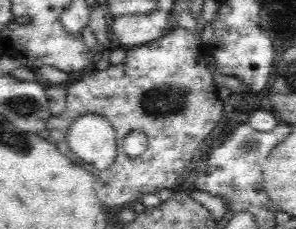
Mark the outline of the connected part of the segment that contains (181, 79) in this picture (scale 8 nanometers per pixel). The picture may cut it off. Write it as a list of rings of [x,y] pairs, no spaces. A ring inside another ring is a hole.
[[[177,26],[160,39],[128,49],[121,64],[113,64],[106,70],[96,70],[82,80],[76,81],[71,88],[67,88],[65,110],[47,121],[46,134],[49,134],[47,137],[56,143],[65,156],[70,156],[66,134],[69,126],[79,117],[99,115],[111,123],[116,134],[116,159],[104,171],[93,172],[93,168],[89,168],[89,172],[95,174],[95,192],[103,206],[119,206],[119,204],[130,206],[142,196],[157,193],[161,188],[177,189],[182,184],[187,170],[186,165],[194,153],[199,153],[199,146],[213,132],[213,128],[223,115],[223,101],[219,100],[217,86],[209,69],[206,56],[201,55],[200,45],[193,37],[193,33]],[[137,128],[147,135],[148,145],[145,152],[131,158],[125,154],[124,139],[131,130]]]

